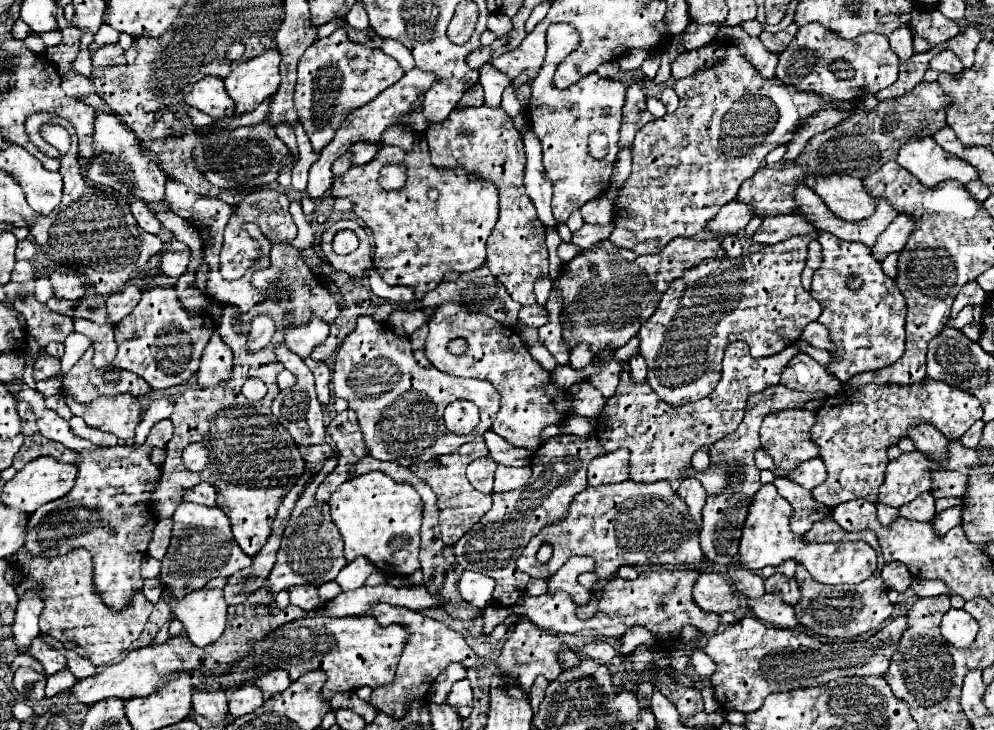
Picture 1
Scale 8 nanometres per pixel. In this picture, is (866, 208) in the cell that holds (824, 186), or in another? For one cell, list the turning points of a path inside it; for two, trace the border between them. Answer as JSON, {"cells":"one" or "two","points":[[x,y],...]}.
{"cells":"one","points":[[847,196]]}

